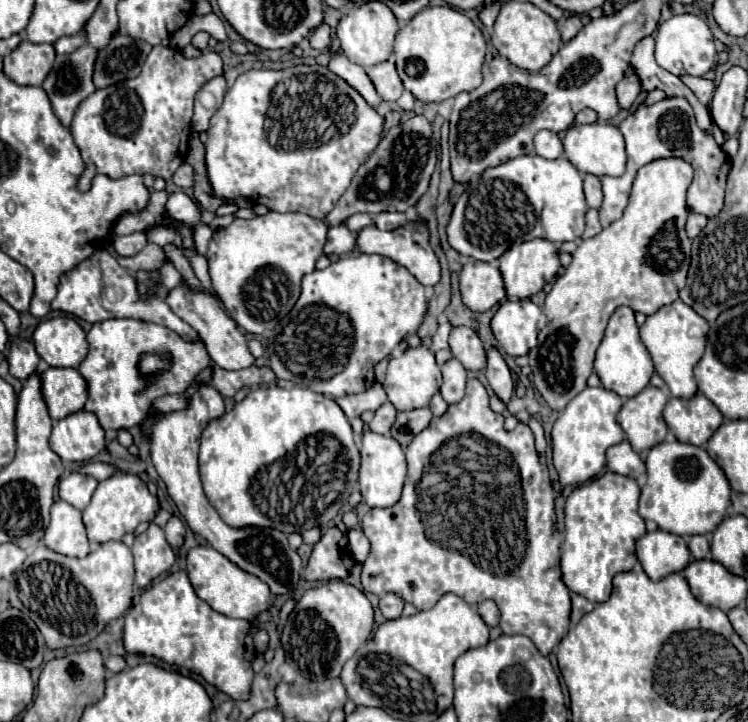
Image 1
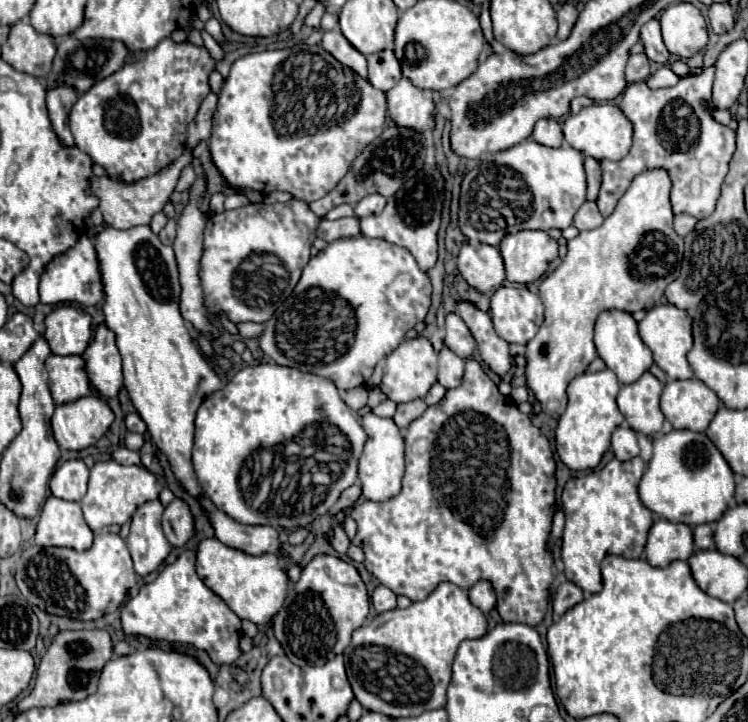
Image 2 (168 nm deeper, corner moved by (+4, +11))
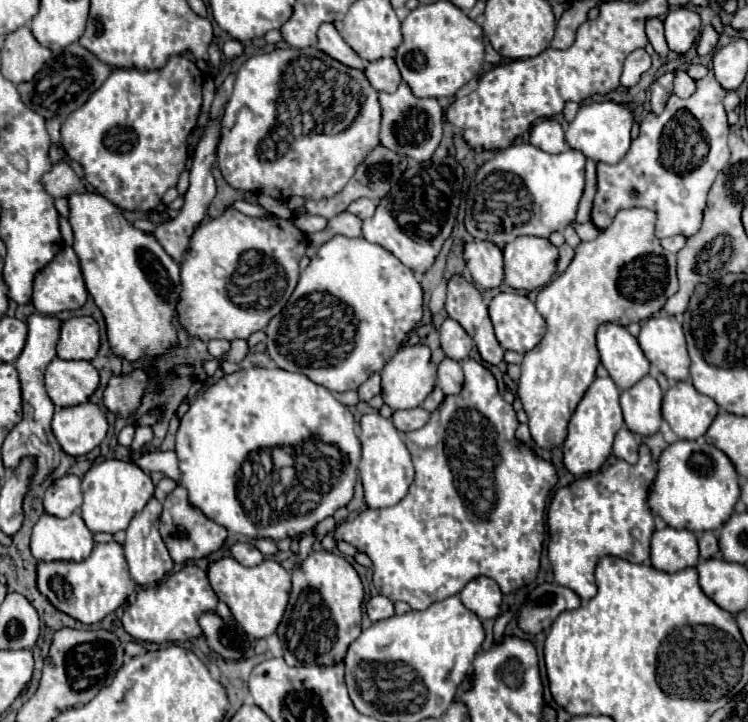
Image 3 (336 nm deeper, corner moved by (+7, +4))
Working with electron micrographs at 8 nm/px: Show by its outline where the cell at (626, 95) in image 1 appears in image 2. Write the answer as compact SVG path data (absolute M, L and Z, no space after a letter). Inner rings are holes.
M637 53L637 55L631 55L631 57L629 57L627 69L625 69L627 83L643 81L643 79L649 77L649 73L651 73L651 69L649 69L649 59L647 59L645 53Z

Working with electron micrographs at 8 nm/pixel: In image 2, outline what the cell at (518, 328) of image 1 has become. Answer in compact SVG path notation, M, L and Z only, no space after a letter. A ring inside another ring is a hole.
M499 287L491 297L495 331L507 343L529 343L543 323L543 303L527 287Z

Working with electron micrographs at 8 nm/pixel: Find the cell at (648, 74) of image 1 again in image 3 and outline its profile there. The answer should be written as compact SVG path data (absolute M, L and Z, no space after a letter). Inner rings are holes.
M650 18L650 20L646 22L646 36L648 36L648 42L652 44L654 52L656 52L660 58L666 58L666 56L668 56L668 46L666 46L666 40L664 40L662 20Z

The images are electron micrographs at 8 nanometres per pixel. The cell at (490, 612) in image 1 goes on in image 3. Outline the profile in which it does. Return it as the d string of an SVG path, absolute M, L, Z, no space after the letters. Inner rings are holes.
M480 576L480 578L468 582L458 596L460 596L462 604L482 620L496 618L500 614L502 592L500 592L498 584L486 576Z

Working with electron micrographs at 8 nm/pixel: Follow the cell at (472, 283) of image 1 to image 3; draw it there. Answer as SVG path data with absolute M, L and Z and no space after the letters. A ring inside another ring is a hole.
M474 240L464 246L464 262L470 270L472 282L478 288L492 290L498 288L504 280L502 270L502 252L492 242Z

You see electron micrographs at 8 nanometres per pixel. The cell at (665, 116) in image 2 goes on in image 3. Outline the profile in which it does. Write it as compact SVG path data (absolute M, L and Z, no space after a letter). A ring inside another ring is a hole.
M710 70L708 76L696 82L696 92L690 98L682 100L672 94L662 114L654 114L654 112L646 114L646 118L640 122L640 134L632 140L630 150L618 164L604 164L604 162L598 164L598 192L592 208L592 222L596 224L598 230L608 228L608 224L612 222L612 218L620 208L632 208L632 206L646 206L658 214L656 220L658 238L676 236L676 234L692 236L700 230L708 190L714 178L718 176L718 172L722 172L722 168L730 160L728 122L722 106L726 94L728 92L720 88L718 80L714 78L714 72Z

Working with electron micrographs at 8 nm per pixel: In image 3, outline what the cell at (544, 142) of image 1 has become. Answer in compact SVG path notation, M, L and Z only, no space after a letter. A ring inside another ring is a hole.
M552 118L540 120L532 126L530 144L544 150L544 152L548 152L548 154L560 154L560 152L568 150L562 126Z

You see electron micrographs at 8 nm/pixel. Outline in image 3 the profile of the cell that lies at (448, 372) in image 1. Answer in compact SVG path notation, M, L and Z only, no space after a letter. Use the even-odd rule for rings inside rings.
M444 358L438 364L438 380L436 386L442 388L444 394L456 394L460 392L464 384L464 374L462 374L462 364L450 358Z

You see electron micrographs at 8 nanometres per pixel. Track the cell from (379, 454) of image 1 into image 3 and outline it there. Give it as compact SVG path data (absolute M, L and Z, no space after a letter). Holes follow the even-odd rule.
M378 412L362 416L360 426L362 426L362 432L360 432L362 460L358 466L358 476L364 484L364 500L368 508L394 506L406 496L408 486L414 480L414 466L412 466L410 454L400 438L400 432L396 432L394 424L382 418Z

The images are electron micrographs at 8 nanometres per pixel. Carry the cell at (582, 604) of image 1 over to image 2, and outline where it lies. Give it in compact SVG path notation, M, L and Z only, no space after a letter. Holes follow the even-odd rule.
M563 581L553 593L553 613L563 615L567 609L571 609L579 601L583 601L583 591L575 583Z

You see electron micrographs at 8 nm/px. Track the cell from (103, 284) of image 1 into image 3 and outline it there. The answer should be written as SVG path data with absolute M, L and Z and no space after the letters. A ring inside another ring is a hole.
M66 246L62 252L58 252L54 256L54 260L48 266L44 266L36 274L32 304L40 314L54 316L54 314L64 312L64 310L78 310L86 304L86 300L88 300L88 290L86 290L86 284L84 284L84 278L82 278L80 260L78 260L74 248Z

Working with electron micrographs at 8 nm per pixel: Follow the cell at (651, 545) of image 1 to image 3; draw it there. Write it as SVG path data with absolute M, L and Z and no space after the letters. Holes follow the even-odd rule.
M666 526L664 530L656 530L650 542L650 562L656 570L662 570L662 572L678 572L680 568L696 566L698 564L696 536L690 530L674 530L670 526Z

